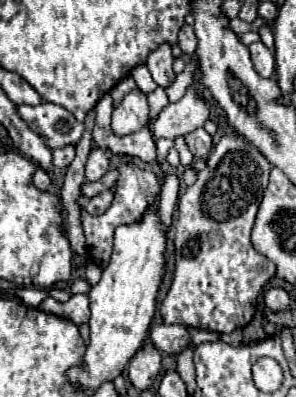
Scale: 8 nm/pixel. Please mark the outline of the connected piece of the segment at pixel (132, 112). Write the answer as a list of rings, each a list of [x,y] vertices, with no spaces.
[[[131,91],[123,97],[123,101],[115,107],[111,129],[117,135],[129,135],[139,131],[149,121],[149,107],[147,97],[141,91]]]

